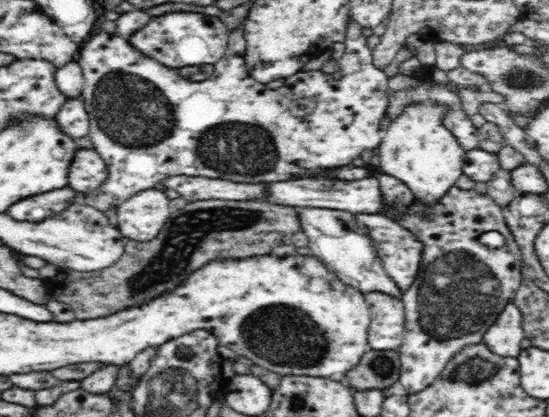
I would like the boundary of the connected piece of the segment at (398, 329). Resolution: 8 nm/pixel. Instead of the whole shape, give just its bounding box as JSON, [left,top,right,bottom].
[368,292,406,350]

